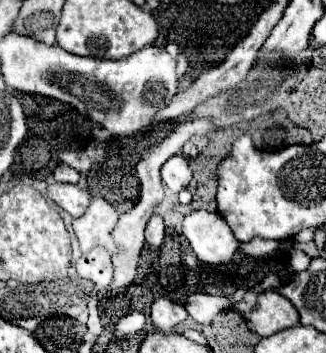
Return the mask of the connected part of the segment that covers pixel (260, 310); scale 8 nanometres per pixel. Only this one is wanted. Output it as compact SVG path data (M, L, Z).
M264 292L248 316L248 328L258 336L270 336L300 324L294 304L278 292Z

